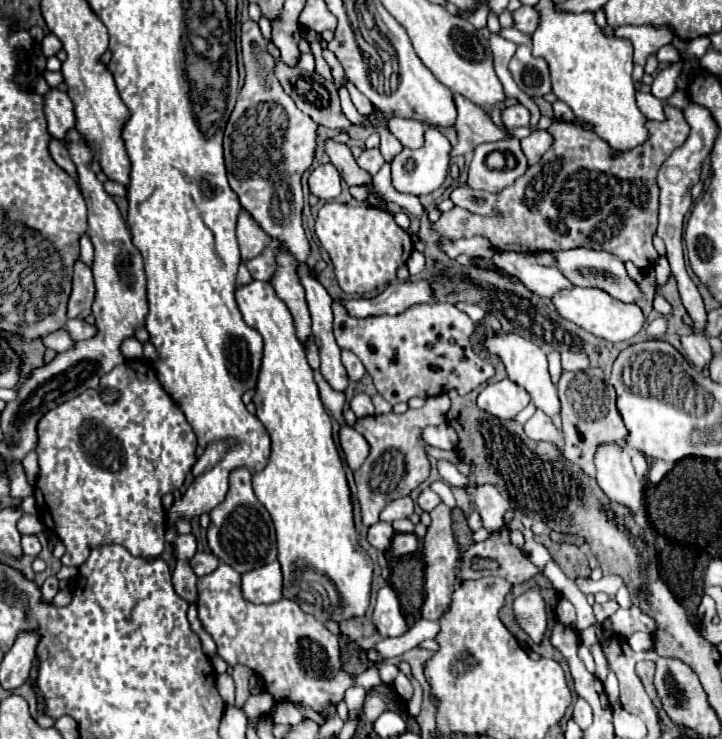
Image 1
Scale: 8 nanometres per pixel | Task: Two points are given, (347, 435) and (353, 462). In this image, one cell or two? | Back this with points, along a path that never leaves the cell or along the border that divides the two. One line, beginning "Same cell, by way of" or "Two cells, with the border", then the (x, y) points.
Same cell, by way of (348, 451)

